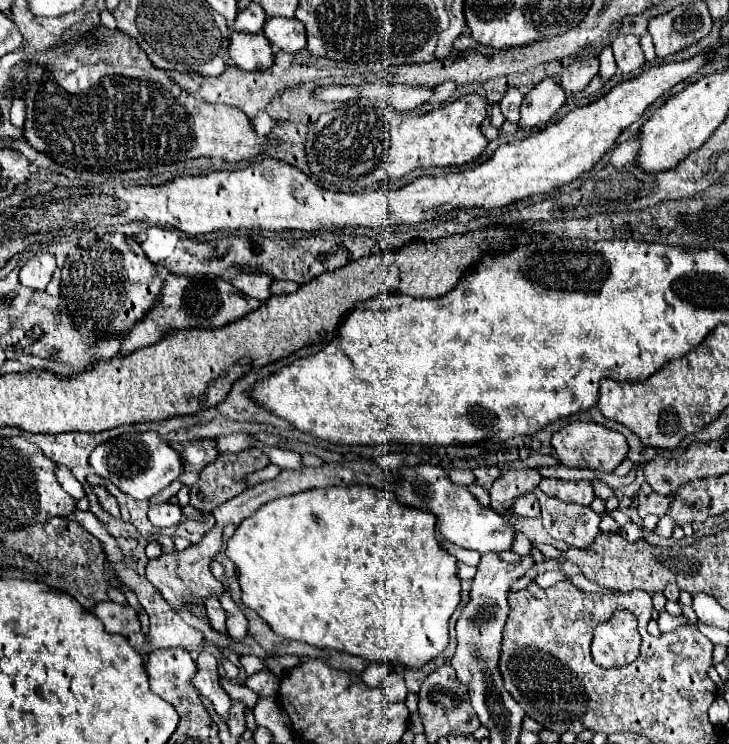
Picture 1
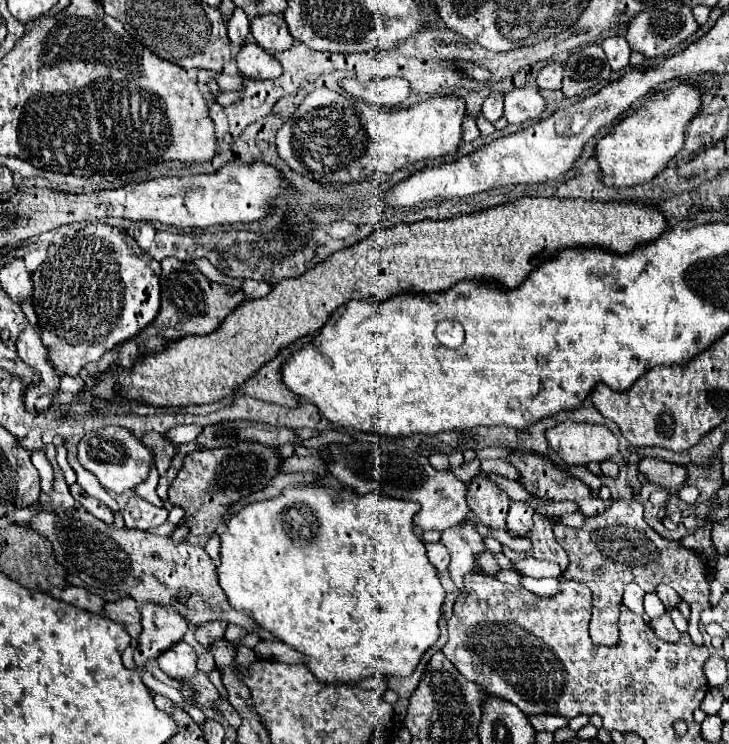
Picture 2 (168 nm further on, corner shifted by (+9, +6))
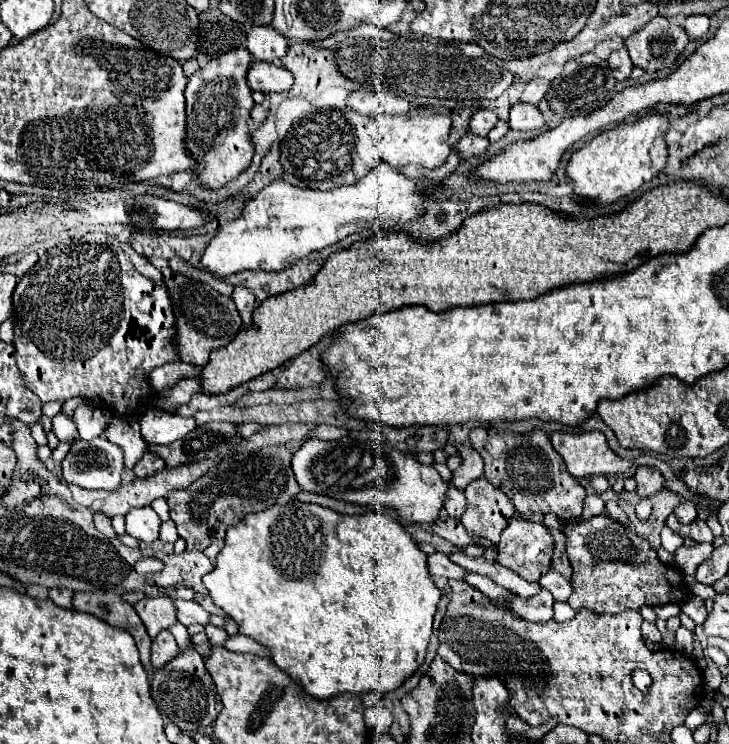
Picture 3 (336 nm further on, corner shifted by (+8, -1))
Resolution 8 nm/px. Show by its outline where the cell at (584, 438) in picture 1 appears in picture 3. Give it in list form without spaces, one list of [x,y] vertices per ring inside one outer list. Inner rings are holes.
[[[598,430],[584,434],[552,432],[550,438],[554,450],[564,458],[568,472],[578,480],[588,476],[624,474],[630,468],[630,462],[616,456]]]

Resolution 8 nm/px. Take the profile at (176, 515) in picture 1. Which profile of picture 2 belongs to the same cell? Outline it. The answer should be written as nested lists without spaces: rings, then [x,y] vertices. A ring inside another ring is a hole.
[[[137,495],[129,499],[129,503],[123,511],[125,525],[133,527],[133,529],[143,529],[143,531],[159,527],[161,523],[167,521],[167,515],[169,515],[169,511],[165,507],[155,507]]]

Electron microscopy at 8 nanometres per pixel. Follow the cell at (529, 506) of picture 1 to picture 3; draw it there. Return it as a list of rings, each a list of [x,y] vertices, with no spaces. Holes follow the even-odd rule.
[[[514,516],[510,520],[508,528],[502,532],[496,552],[498,552],[496,564],[516,572],[518,576],[522,576],[528,582],[538,582],[540,576],[544,576],[550,570],[550,562],[552,562],[552,554],[554,554],[554,538],[544,524]]]

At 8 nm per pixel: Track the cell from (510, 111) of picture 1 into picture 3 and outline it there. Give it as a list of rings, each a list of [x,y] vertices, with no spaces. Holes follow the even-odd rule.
[[[476,110],[472,116],[470,116],[470,122],[468,122],[468,130],[470,134],[476,134],[476,136],[488,136],[488,132],[496,126],[498,122],[498,116],[490,110]]]

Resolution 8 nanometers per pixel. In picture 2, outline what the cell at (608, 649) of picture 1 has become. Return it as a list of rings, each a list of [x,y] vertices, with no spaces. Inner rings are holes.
[[[615,501],[611,509],[603,515],[587,517],[581,529],[555,525],[553,527],[557,543],[569,555],[569,567],[565,579],[577,579],[593,591],[593,617],[589,625],[589,635],[595,645],[617,645],[619,629],[615,629],[617,609],[623,597],[623,585],[637,581],[645,593],[653,593],[659,583],[673,587],[681,599],[691,605],[687,632],[695,645],[703,645],[699,630],[700,614],[709,605],[709,567],[701,555],[693,549],[683,547],[679,541],[659,537],[643,521],[643,505]]]

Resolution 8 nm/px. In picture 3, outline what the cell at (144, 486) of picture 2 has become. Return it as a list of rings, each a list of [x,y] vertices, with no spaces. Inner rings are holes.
[[[110,418],[108,426],[106,426],[106,438],[116,444],[118,448],[122,448],[124,452],[124,464],[132,470],[132,466],[140,460],[140,456],[144,454],[144,438],[140,436],[140,426],[136,420],[126,420],[126,418]]]

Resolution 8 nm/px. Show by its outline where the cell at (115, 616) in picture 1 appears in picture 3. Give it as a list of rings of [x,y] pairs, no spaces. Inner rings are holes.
[[[50,588],[48,598],[62,608],[72,608],[72,590],[68,588]]]

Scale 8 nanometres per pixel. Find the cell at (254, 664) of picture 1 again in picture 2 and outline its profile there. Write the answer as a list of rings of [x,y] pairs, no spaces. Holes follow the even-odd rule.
[[[210,651],[198,655],[197,668],[199,671],[205,673],[206,675],[212,672],[214,669],[214,658]]]

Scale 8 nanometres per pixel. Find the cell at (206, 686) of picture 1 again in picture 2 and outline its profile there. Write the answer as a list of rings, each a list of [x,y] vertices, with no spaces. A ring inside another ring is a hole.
[[[179,641],[159,657],[159,667],[165,675],[177,681],[187,681],[197,673],[197,655],[191,645]]]

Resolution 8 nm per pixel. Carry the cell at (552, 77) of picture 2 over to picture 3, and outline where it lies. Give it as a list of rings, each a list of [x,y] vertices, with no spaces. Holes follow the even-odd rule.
[[[534,78],[534,80],[530,80],[530,82],[526,84],[526,88],[524,88],[522,96],[520,96],[520,102],[538,104],[538,102],[544,98],[546,90],[548,90],[548,80],[544,80],[544,78]]]

